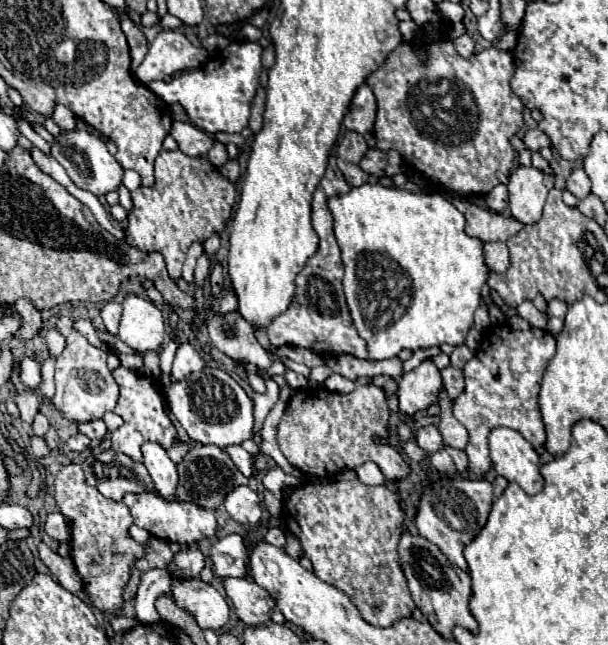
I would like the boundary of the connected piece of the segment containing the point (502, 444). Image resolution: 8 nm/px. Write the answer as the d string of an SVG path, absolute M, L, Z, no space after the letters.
M496 427L490 433L490 457L494 471L508 481L516 481L528 495L544 489L538 453L514 429Z

